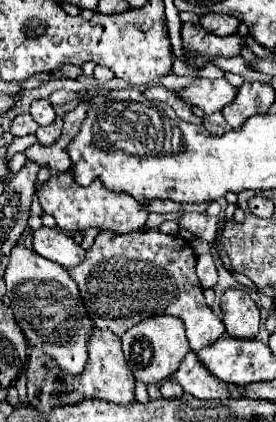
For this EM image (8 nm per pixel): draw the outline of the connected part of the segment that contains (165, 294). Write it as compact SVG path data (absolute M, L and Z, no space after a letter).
M160 230L132 232L130 236L110 236L110 232L100 232L90 252L86 254L84 262L80 262L68 272L78 284L78 292L94 326L102 330L112 330L116 336L122 336L134 324L160 314L176 316L184 322L186 336L194 352L202 350L204 346L210 346L214 340L218 340L224 334L222 320L204 302L204 294L196 276L196 254L188 246L188 242L182 240L180 236L168 236L162 234Z

